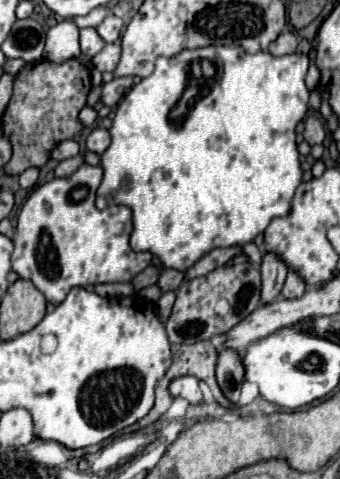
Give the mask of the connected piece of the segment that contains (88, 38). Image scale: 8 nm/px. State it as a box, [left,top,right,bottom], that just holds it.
[80,29,104,57]

